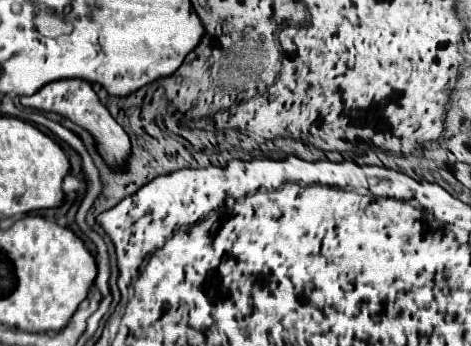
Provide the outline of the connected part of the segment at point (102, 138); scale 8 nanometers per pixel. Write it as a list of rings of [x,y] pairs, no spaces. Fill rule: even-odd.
[[[63,79],[63,81],[47,83],[35,95],[21,97],[21,105],[23,107],[31,107],[31,109],[39,109],[39,111],[51,111],[51,113],[57,113],[57,115],[63,115],[63,117],[71,119],[75,125],[83,127],[87,133],[91,133],[91,137],[95,137],[93,141],[95,141],[97,153],[107,163],[107,167],[111,167],[115,171],[123,171],[123,167],[127,167],[125,163],[127,163],[127,159],[131,155],[129,135],[111,117],[111,113],[101,105],[97,93],[93,91],[93,87],[87,81],[81,81],[81,79]]]

